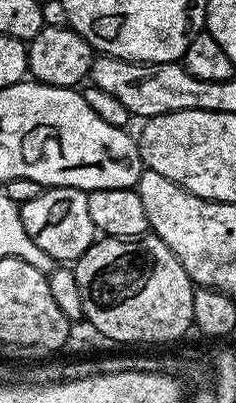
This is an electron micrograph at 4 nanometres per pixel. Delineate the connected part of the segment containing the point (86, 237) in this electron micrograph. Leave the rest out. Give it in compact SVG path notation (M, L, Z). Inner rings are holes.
M48 187L38 197L21 204L22 220L28 237L48 253L52 261L62 265L73 264L96 242L91 211L88 210L88 194L75 187Z

